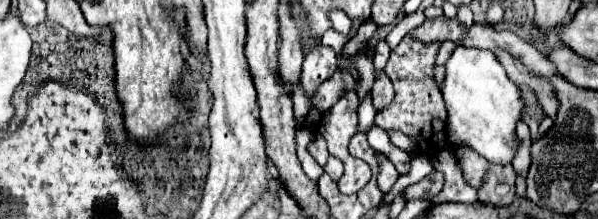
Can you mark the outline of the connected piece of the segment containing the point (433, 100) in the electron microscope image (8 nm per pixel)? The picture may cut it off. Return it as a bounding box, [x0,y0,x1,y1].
[375,37,453,157]

